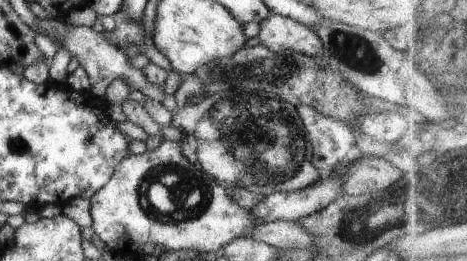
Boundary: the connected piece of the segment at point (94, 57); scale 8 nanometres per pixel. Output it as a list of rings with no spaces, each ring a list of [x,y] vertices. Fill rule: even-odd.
[[[38,17],[39,27],[36,33],[43,34],[50,38],[55,43],[59,43],[58,48],[68,51],[71,57],[76,57],[80,66],[88,74],[91,89],[90,92],[99,98],[104,98],[104,93],[111,81],[115,79],[124,79],[124,83],[128,83],[130,90],[138,89],[144,95],[152,97],[156,101],[163,101],[163,87],[151,82],[148,77],[144,77],[141,69],[132,67],[130,62],[127,62],[127,56],[123,49],[116,45],[110,45],[104,37],[104,32],[98,32],[94,28],[88,26],[75,26],[64,23],[62,20],[55,19],[40,19]]]

